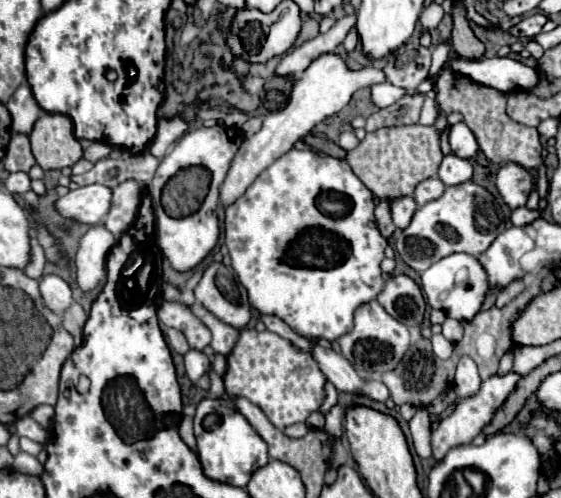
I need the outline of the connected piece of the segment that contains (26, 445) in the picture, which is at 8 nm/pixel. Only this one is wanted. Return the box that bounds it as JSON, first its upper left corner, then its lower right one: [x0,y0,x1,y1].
[19,437,45,455]

